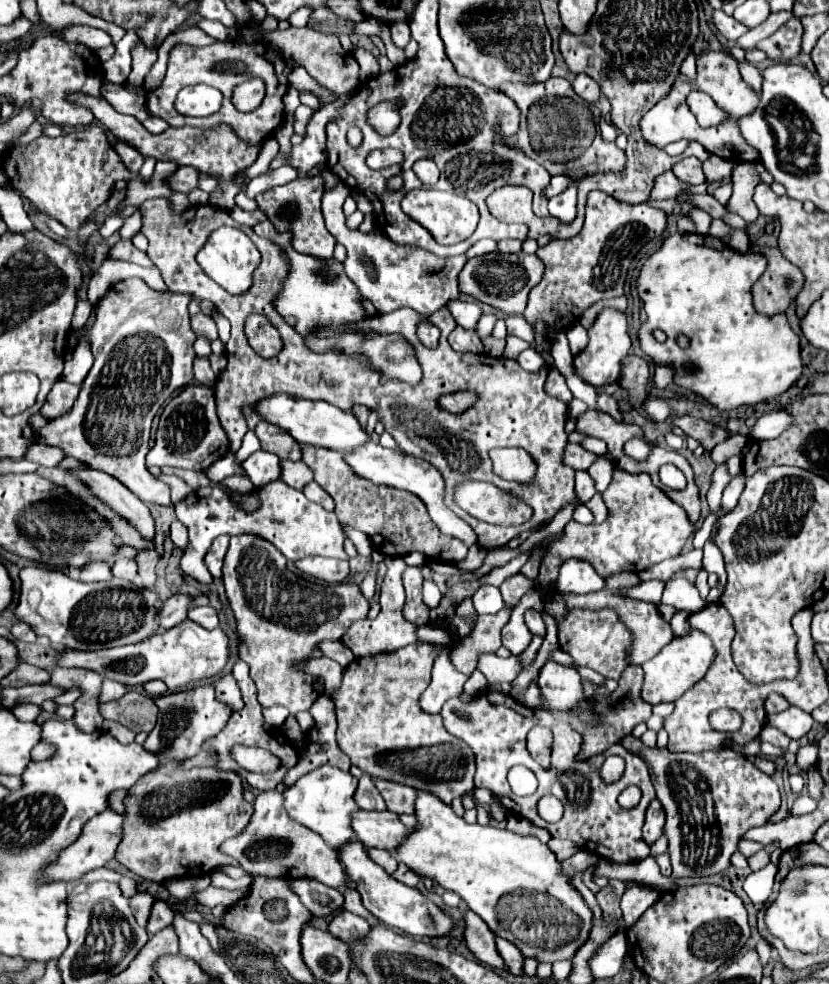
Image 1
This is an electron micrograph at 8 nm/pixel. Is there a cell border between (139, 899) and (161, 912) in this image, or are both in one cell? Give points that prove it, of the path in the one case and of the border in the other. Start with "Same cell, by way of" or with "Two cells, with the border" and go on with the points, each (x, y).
Two cells, with the border (145, 927), (147, 926), (150, 910), (152, 909), (152, 904), (154, 904), (155, 902), (156, 896)

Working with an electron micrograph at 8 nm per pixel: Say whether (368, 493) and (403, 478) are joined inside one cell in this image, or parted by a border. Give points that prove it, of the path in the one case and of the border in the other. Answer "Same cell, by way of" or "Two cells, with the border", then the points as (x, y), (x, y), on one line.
Two cells, with the border (352, 471), (356, 476), (371, 483), (411, 492), (411, 495), (421, 500)

